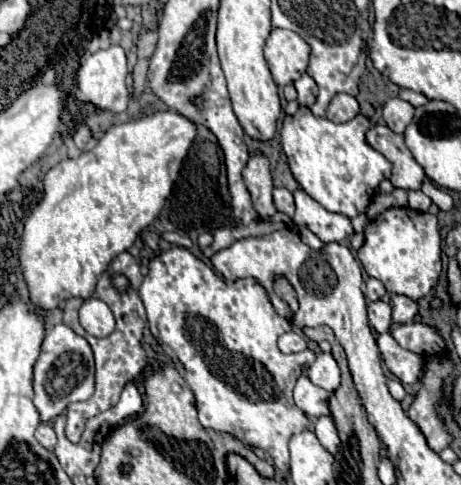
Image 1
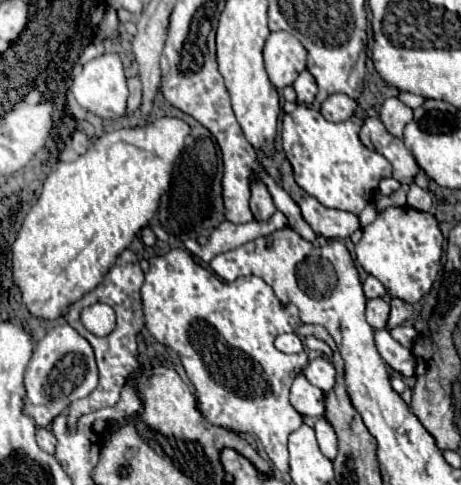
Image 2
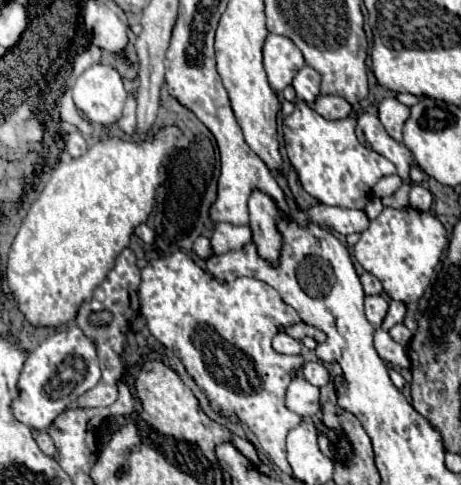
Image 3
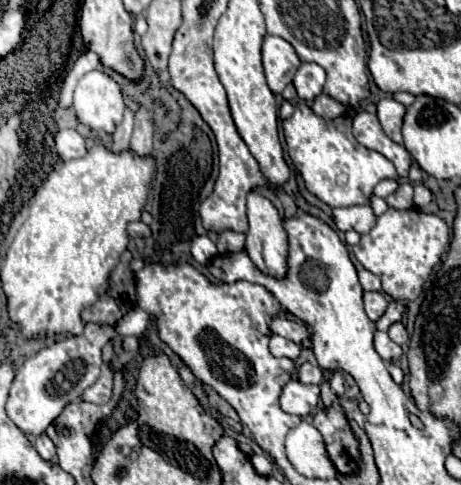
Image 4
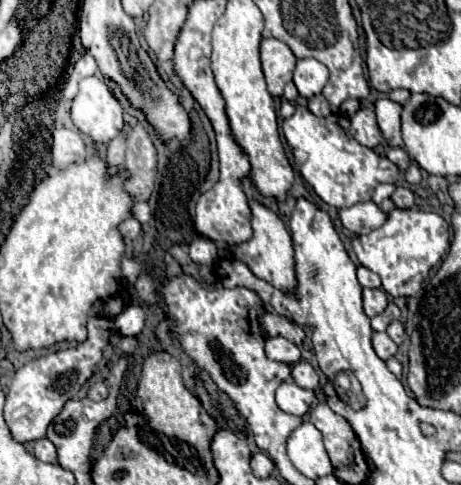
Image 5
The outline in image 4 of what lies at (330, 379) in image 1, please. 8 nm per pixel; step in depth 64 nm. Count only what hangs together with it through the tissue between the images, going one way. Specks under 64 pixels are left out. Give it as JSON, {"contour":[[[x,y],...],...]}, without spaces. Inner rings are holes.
{"contour":[[[306,362],[306,364],[298,366],[298,380],[302,384],[322,384],[324,374],[318,366],[312,366],[310,362]]]}

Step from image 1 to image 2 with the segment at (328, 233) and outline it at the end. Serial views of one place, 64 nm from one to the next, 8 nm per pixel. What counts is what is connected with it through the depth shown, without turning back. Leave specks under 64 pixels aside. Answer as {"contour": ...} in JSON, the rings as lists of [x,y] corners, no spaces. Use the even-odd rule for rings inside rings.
{"contour":[[[304,196],[298,206],[312,230],[324,238],[348,238],[352,232],[360,230],[360,218],[356,214],[326,208],[312,196]]]}

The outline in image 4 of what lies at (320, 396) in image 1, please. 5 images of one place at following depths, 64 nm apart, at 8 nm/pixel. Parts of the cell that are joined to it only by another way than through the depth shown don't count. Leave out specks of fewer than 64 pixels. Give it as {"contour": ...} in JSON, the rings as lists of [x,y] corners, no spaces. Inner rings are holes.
{"contour":[[[290,380],[282,392],[280,392],[280,408],[294,416],[308,416],[318,406],[320,388],[318,386],[306,386],[298,380]]]}

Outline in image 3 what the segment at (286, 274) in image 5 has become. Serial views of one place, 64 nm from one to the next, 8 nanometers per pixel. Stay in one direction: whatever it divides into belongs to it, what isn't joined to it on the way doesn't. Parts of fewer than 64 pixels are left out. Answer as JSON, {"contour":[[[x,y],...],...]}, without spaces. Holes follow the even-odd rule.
{"contour":[[[254,190],[248,200],[248,214],[250,214],[252,242],[256,244],[258,256],[266,260],[270,266],[278,266],[280,250],[282,250],[282,236],[276,226],[280,212],[274,200],[268,194]]]}

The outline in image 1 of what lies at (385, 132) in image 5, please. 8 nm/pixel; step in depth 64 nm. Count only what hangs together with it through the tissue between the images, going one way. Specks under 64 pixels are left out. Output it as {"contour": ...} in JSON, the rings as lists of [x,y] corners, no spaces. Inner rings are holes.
{"contour":[[[390,98],[390,100],[384,104],[382,116],[384,116],[386,126],[388,126],[392,132],[402,134],[404,128],[412,122],[414,108],[412,108],[408,102],[400,100],[400,98]]]}

